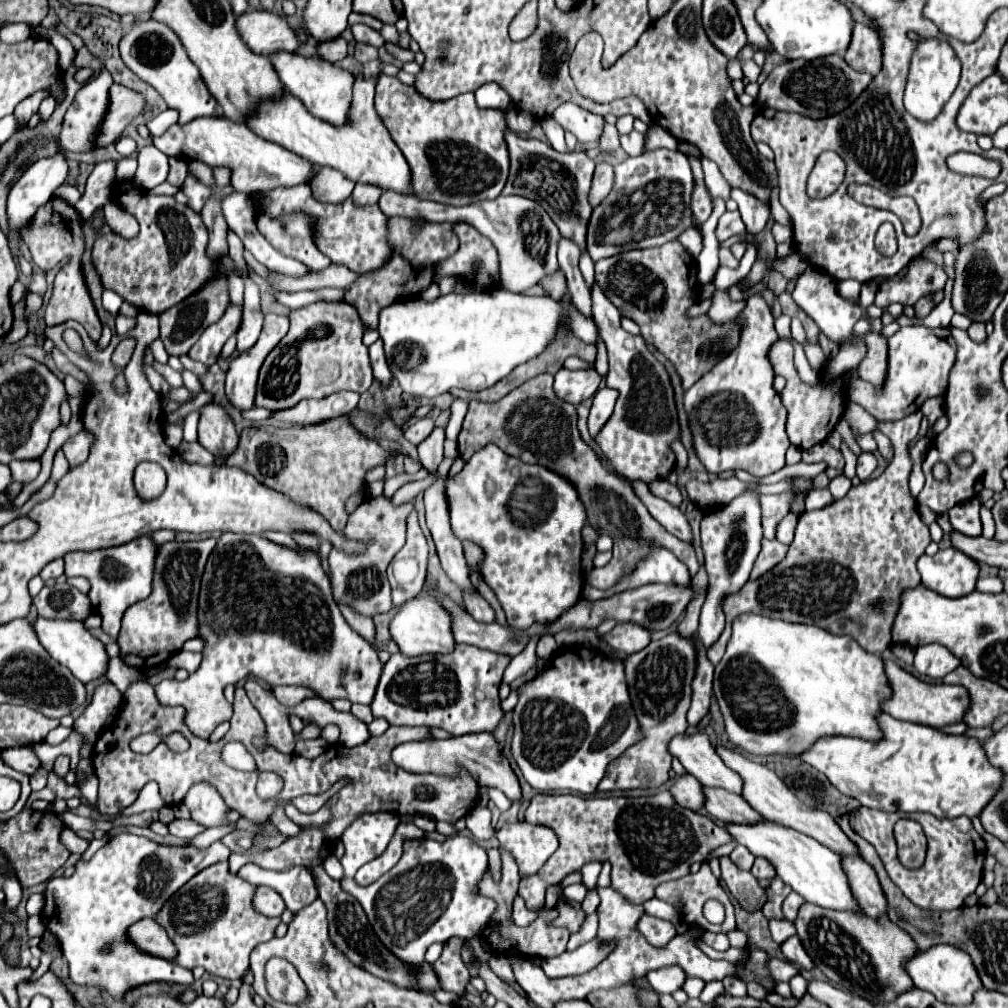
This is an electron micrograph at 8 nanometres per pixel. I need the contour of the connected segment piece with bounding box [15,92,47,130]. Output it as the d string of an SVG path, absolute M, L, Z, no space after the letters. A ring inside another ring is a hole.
M35 92L35 96L29 96L27 100L23 100L23 102L17 104L17 108L15 108L15 118L17 118L19 130L23 130L25 124L27 124L27 120L37 112L37 108L39 108L39 104L41 104L43 98L47 98L45 92Z

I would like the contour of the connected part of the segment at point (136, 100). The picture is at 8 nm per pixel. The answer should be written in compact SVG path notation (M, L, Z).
M111 84L109 108L95 134L95 148L103 148L103 146L109 146L111 142L119 140L125 126L141 112L143 112L141 94L131 92L129 88L121 86L121 84Z

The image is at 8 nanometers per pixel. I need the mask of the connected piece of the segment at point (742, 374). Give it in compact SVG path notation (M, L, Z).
M751 294L747 298L745 308L739 312L737 318L739 330L739 344L715 364L703 378L699 378L689 390L683 394L683 408L689 418L689 428L693 434L693 450L701 464L711 474L721 474L725 470L745 470L755 478L763 478L773 474L785 466L785 452L789 448L789 438L785 432L787 410L781 404L779 394L773 388L773 368L767 360L767 352L771 344L779 338L773 328L773 314L761 294Z

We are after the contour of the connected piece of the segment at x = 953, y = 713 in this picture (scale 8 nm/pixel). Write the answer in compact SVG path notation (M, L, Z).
M883 660L885 664L885 676L887 684L891 688L891 696L883 700L881 710L885 714L891 714L897 720L907 720L915 724L925 724L931 728L941 728L947 724L955 724L963 720L963 712L969 706L969 696L963 686L947 686L947 684L927 684L909 672L901 670L893 660Z

